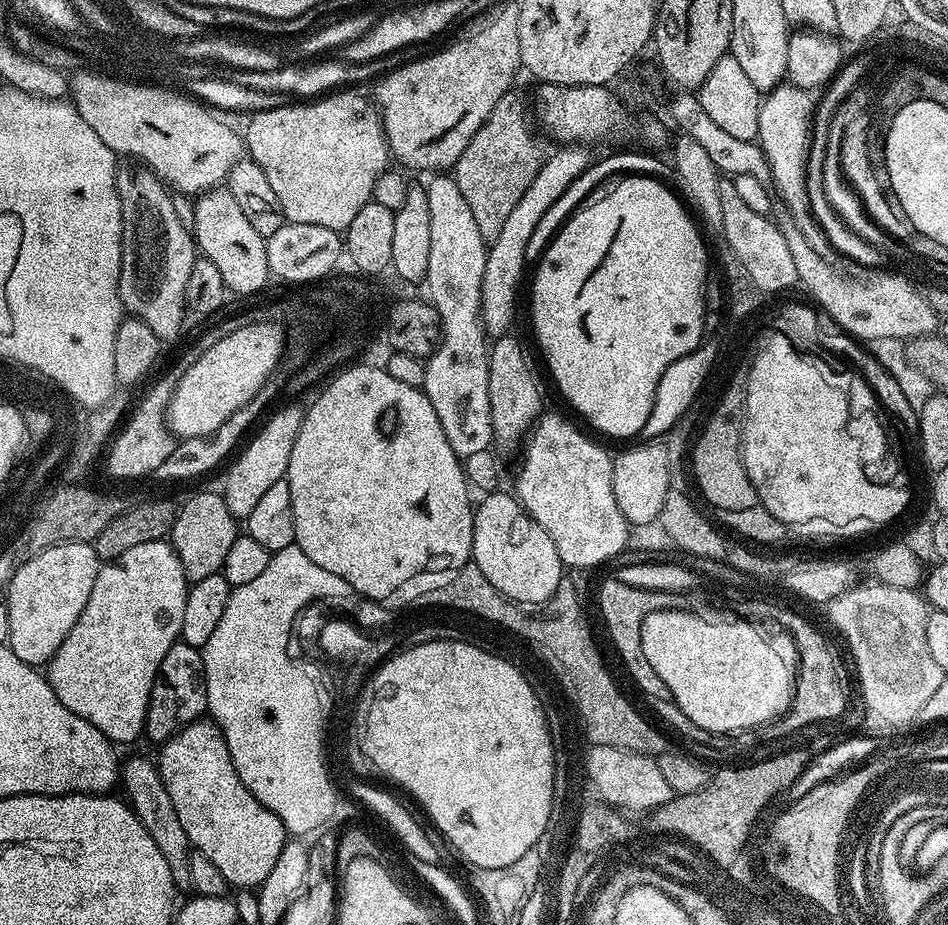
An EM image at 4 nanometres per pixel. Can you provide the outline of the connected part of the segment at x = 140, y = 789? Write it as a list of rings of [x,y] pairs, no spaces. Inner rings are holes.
[[[132,756],[128,761],[125,759],[120,770],[120,779],[125,792],[123,795],[127,803],[132,805],[132,813],[139,818],[142,826],[146,826],[150,838],[154,838],[154,842],[158,845],[158,850],[162,850],[162,858],[170,862],[170,870],[174,874],[177,889],[187,889],[191,885],[188,869],[190,845],[186,838],[186,830],[182,830],[182,821],[174,811],[174,802],[170,802],[170,794],[160,777],[157,761],[147,760],[144,756]]]

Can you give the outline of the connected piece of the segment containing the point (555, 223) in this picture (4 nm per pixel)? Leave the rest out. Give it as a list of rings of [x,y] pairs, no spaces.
[[[616,152],[613,156],[606,157],[605,160],[599,160],[589,164],[588,169],[566,190],[566,194],[562,194],[562,198],[558,198],[558,202],[554,202],[554,206],[550,206],[550,210],[546,210],[546,214],[542,214],[542,222],[538,222],[538,226],[534,226],[534,234],[530,234],[530,242],[526,246],[524,255],[525,261],[539,261],[540,257],[544,255],[545,248],[552,243],[552,237],[563,228],[569,216],[573,212],[579,212],[583,205],[600,200],[606,194],[610,194],[610,190],[614,190],[614,186],[635,176],[651,176],[652,179],[661,182],[669,179],[668,172],[670,176],[670,168],[667,163],[664,165],[658,157],[647,156],[644,152]]]

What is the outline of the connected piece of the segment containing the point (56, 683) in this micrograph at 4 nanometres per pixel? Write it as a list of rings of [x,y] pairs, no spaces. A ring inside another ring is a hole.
[[[167,539],[130,546],[126,554],[101,563],[86,610],[82,610],[78,622],[74,622],[70,634],[66,634],[62,646],[58,646],[46,665],[46,675],[54,694],[58,694],[58,702],[66,710],[74,710],[78,718],[86,718],[90,726],[98,726],[113,745],[141,739],[154,678],[162,666],[162,658],[166,658],[166,650],[180,640],[189,587],[182,562]]]

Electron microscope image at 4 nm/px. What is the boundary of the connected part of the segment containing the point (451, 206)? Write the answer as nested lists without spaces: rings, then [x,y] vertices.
[[[436,174],[426,184],[428,205],[430,206],[430,266],[426,277],[427,295],[430,303],[436,307],[440,315],[440,343],[435,352],[427,357],[424,366],[424,387],[422,389],[430,398],[430,406],[434,406],[434,414],[438,414],[438,422],[442,422],[442,431],[450,441],[450,450],[461,458],[478,451],[486,451],[493,443],[492,419],[490,418],[490,374],[488,373],[489,337],[484,330],[482,305],[484,291],[482,282],[486,274],[489,245],[482,238],[482,230],[478,230],[478,222],[474,222],[474,214],[466,198],[462,198],[462,190],[458,190],[458,182],[448,174]]]

